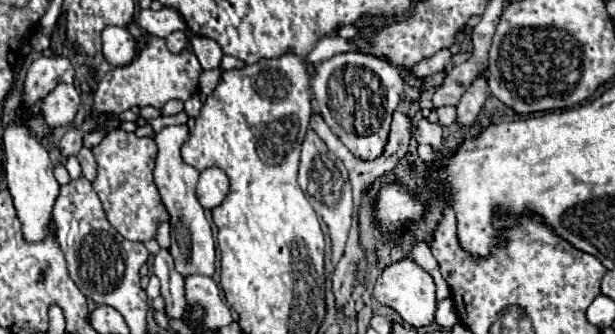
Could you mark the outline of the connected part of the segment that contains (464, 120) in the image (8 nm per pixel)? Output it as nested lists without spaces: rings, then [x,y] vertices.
[[[482,76],[468,88],[468,92],[462,96],[460,104],[456,106],[458,108],[456,124],[458,126],[472,126],[480,108],[484,106],[486,96],[488,96],[488,84],[486,84],[486,78]]]

